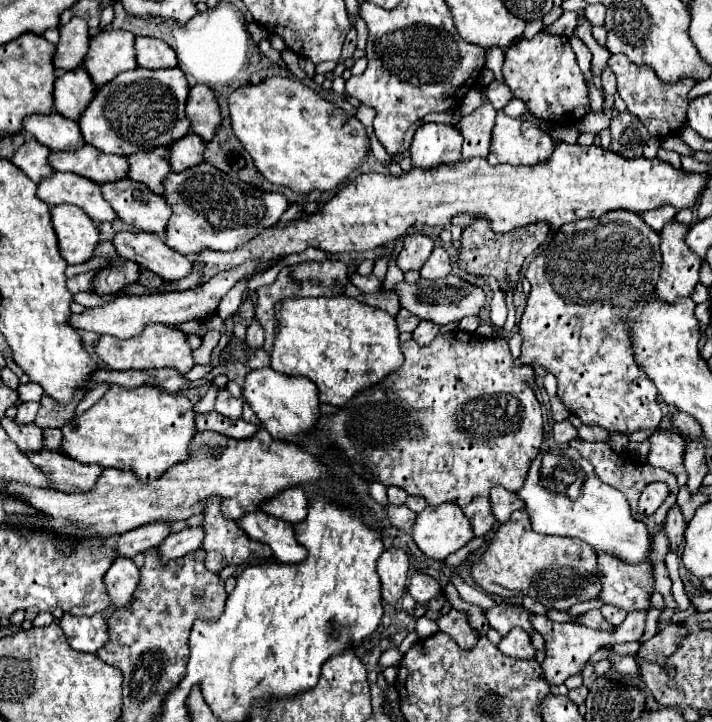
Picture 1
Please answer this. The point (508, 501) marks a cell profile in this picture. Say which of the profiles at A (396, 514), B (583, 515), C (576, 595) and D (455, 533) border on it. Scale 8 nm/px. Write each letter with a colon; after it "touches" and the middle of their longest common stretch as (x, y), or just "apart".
A: apart
B: touches (520, 499)
C: touches (510, 515)
D: apart

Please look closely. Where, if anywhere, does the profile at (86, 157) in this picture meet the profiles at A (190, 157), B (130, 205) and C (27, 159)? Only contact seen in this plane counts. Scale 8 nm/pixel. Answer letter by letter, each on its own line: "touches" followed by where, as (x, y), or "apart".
A: apart
B: touches (112, 181)
C: touches (49, 162)

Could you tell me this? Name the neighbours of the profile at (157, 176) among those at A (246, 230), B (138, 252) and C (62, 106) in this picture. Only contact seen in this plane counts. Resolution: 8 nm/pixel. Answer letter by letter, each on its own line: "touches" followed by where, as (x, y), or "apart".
A: touches (162, 182)
B: apart
C: apart

